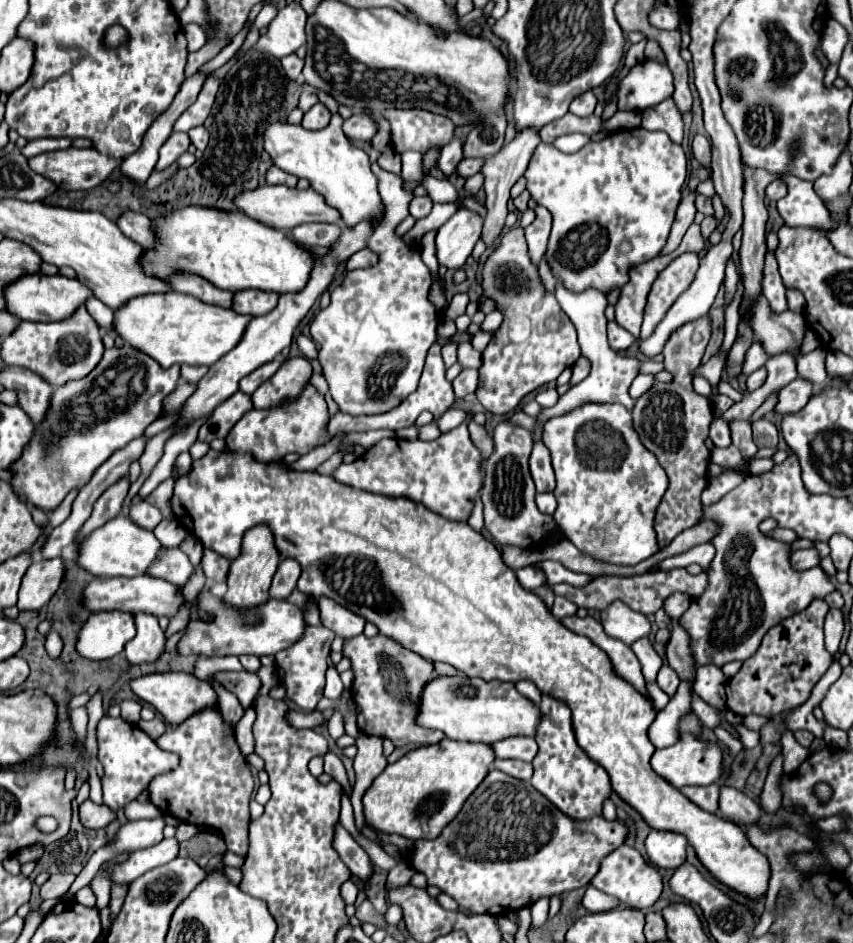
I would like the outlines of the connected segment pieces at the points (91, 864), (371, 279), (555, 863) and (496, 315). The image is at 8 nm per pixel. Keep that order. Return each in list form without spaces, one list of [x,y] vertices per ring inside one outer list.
[[[162,817],[150,821],[130,821],[122,825],[112,843],[100,847],[93,853],[62,900],[64,897],[66,901],[70,900],[79,889],[88,885],[104,862],[124,853],[132,855],[138,849],[146,849],[162,841],[162,829],[164,829]]]
[[[372,163],[372,171],[378,177],[378,191],[386,207],[384,221],[374,229],[374,233],[368,239],[368,247],[376,249],[380,261],[374,267],[350,271],[344,283],[332,291],[332,303],[326,309],[322,309],[310,325],[310,335],[320,347],[318,359],[330,385],[330,393],[338,403],[340,411],[350,415],[386,413],[394,409],[404,397],[408,397],[418,387],[424,359],[430,345],[436,341],[438,327],[438,311],[428,301],[428,291],[434,277],[430,269],[422,263],[420,251],[412,249],[400,237],[394,235],[396,225],[404,217],[408,217],[408,203],[414,195],[404,189],[400,175],[382,171],[378,163]]]
[[[492,769],[442,835],[434,841],[416,841],[416,849],[410,853],[408,861],[416,871],[426,875],[428,885],[442,889],[442,893],[456,899],[462,909],[470,913],[506,915],[538,901],[540,897],[560,895],[588,885],[596,875],[600,861],[624,845],[628,833],[630,829],[622,819],[608,821],[600,815],[592,821],[572,821],[572,817],[560,813],[552,801],[536,791],[530,781],[520,781]]]
[[[494,309],[492,313],[486,315],[486,319],[484,319],[484,323],[482,323],[482,329],[484,329],[484,331],[496,331],[496,329],[500,327],[500,321],[502,321],[502,319],[504,319],[502,313],[500,313],[498,309]]]

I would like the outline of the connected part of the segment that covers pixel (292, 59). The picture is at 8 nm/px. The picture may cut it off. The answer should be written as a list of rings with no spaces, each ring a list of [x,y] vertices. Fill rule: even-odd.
[[[288,55],[288,57],[286,57],[286,63],[282,61],[282,67],[286,67],[286,75],[288,75],[290,79],[298,79],[300,73],[302,73],[304,61],[298,59],[296,55]]]

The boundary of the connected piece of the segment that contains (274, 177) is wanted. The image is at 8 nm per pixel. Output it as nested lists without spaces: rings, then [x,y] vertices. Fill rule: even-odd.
[[[272,165],[266,173],[266,183],[272,183],[272,185],[288,185],[288,187],[296,187],[298,179],[294,175],[288,175],[284,173],[282,169],[278,169],[276,165]]]

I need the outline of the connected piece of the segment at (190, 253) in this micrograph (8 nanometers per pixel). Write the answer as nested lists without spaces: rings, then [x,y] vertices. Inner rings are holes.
[[[186,207],[166,215],[164,221],[156,219],[154,229],[158,235],[156,253],[144,253],[144,269],[148,275],[168,277],[176,269],[188,271],[232,293],[240,289],[274,291],[278,295],[296,293],[304,289],[318,261],[312,251],[296,245],[282,231],[260,225],[240,211],[222,213],[218,209]]]

